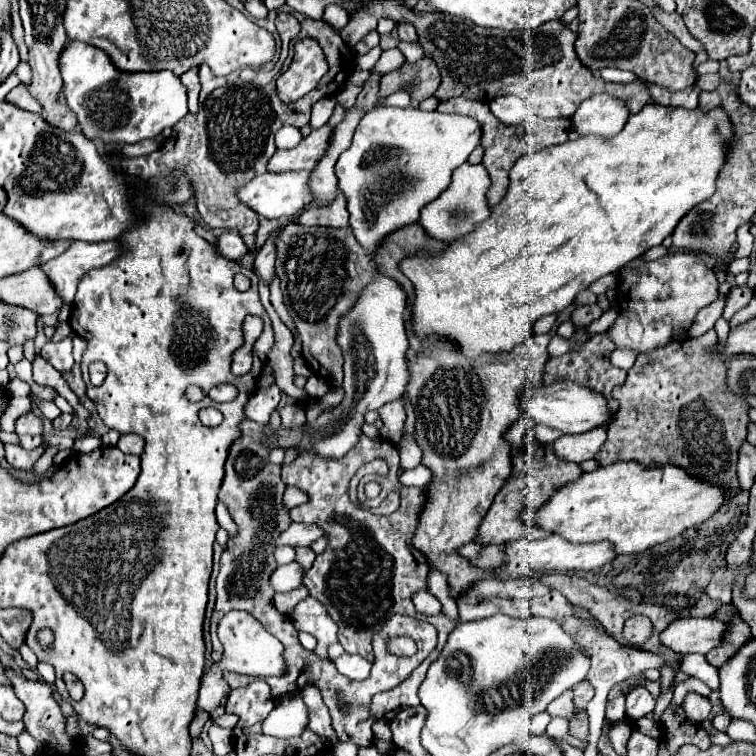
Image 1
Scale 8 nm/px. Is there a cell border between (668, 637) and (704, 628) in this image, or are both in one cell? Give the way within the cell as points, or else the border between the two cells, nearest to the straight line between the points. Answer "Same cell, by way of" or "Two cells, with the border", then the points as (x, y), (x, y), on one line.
Same cell, by way of (686, 629)

